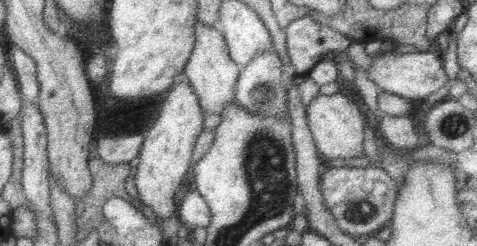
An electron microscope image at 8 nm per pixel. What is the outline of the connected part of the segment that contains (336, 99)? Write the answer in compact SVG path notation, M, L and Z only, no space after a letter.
M333 93L333 95L317 95L307 105L307 127L311 131L313 143L317 153L325 161L349 161L355 157L363 157L363 117L355 103L351 103L345 95Z

